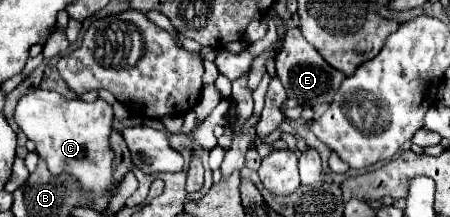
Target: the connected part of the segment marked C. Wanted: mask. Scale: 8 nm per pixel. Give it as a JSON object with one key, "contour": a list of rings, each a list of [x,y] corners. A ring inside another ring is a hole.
{"contour":[[[36,89],[24,95],[16,106],[18,128],[36,144],[36,154],[46,160],[54,174],[68,172],[80,180],[86,198],[104,194],[112,186],[112,150],[108,146],[114,110],[104,100],[66,100],[58,92]]]}

